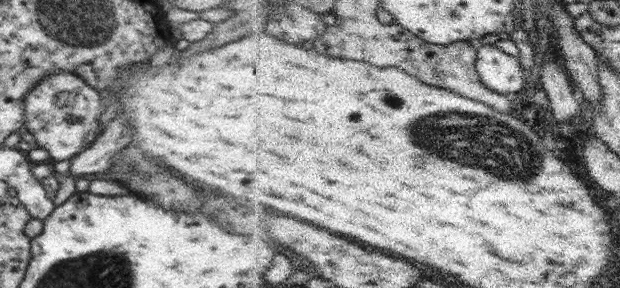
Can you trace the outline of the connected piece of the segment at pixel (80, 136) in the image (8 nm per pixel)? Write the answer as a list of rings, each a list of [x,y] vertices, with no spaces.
[[[67,71],[43,77],[24,97],[24,126],[41,149],[57,161],[71,160],[84,152],[101,134],[99,116],[108,104],[104,93],[87,84],[79,75]]]

